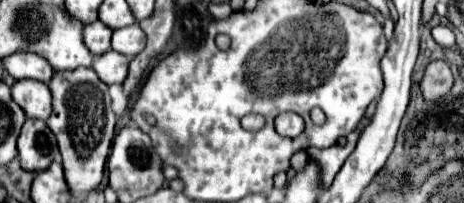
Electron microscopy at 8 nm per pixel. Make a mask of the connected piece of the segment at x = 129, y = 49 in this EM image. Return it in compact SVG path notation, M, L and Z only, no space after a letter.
M134 23L134 27L122 27L112 33L112 49L122 55L128 57L138 55L144 45L146 45L146 35L138 27L138 23Z

